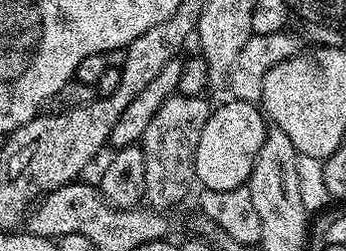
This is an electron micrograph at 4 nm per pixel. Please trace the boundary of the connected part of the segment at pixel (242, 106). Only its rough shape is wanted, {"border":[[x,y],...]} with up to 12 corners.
{"border":[[256,102],[216,104],[195,152],[203,189],[246,186],[269,125]]}

